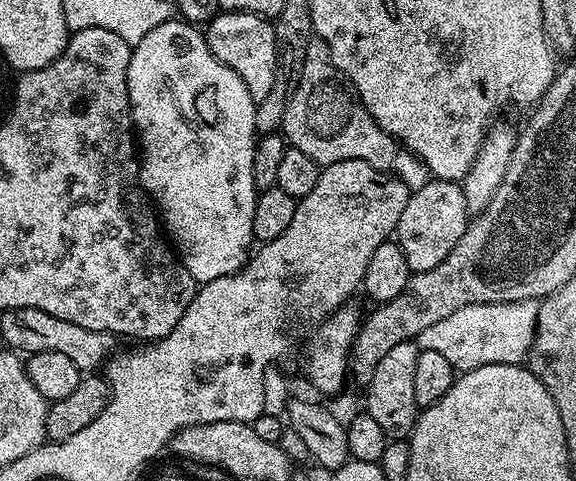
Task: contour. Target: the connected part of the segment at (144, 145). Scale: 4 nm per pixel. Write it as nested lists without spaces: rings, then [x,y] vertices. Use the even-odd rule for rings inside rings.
[[[168,20],[159,22],[157,28],[153,28],[153,32],[145,32],[145,36],[134,43],[131,51],[127,87],[129,88],[129,104],[131,105],[131,124],[137,135],[138,149],[141,151],[139,183],[147,191],[148,198],[157,207],[162,225],[165,227],[170,241],[174,243],[181,255],[183,267],[187,269],[189,276],[193,276],[195,283],[202,284],[209,280],[217,280],[221,276],[235,274],[247,265],[247,259],[252,253],[255,242],[253,208],[257,197],[253,180],[253,152],[257,141],[257,131],[255,129],[256,102],[253,100],[253,96],[249,96],[249,88],[245,88],[241,76],[237,76],[237,72],[233,72],[233,68],[221,64],[221,60],[217,60],[217,56],[213,56],[206,37],[200,31],[198,34],[195,30],[198,29],[186,20]]]

